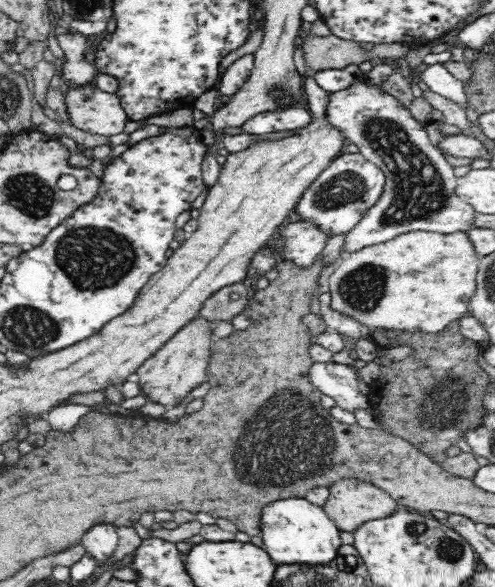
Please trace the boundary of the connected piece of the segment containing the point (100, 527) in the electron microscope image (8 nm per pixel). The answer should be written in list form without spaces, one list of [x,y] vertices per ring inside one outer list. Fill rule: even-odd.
[[[96,524],[84,536],[82,545],[86,553],[92,554],[99,563],[105,562],[110,554],[119,546],[117,527],[114,524]]]

